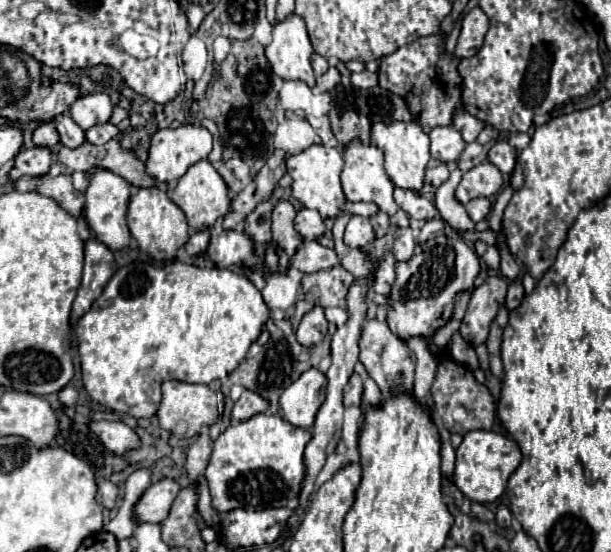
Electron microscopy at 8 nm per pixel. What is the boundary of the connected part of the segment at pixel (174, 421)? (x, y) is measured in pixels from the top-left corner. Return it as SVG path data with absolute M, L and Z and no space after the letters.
M163 381L161 383L161 403L157 409L159 425L179 439L195 437L203 427L213 425L223 413L223 393L213 391L209 385L191 385L183 381Z

